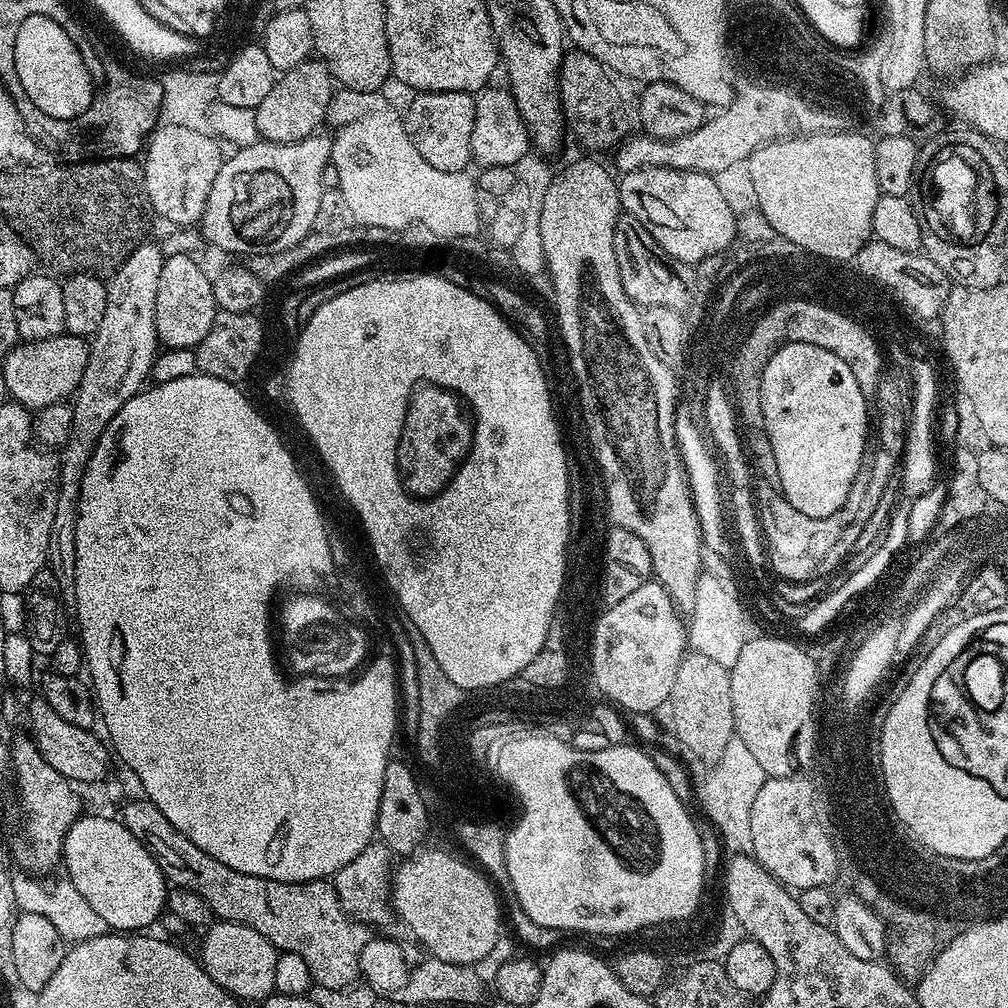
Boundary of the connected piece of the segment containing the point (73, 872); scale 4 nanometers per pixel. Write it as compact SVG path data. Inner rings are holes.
M91 814L81 815L79 820L74 822L74 826L70 826L70 830L64 839L64 855L62 857L63 867L68 867L68 876L70 879L71 887L78 890L78 894L82 894L82 898L86 898L86 902L90 902L90 906L94 910L94 914L98 914L98 918L102 918L107 922L109 929L115 930L120 934L136 934L141 930L148 930L152 923L159 918L160 912L165 911L166 901L168 898L168 888L164 875L160 873L160 868L156 865L156 859L152 857L146 850L146 846L142 846L142 842L138 842L138 838L134 838L134 834L130 834L130 830L126 830L126 826L119 820L107 820Z

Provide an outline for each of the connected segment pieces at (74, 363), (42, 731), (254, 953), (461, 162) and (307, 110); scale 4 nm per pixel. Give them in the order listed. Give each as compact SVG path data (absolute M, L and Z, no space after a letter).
M67 334L21 343L2 360L2 375L6 378L9 397L29 410L67 401L86 374L89 349L85 337Z
M36 698L28 704L28 728L32 731L30 739L42 754L42 758L46 758L46 762L50 762L50 766L54 766L54 770L58 770L58 774L62 774L67 780L94 783L109 779L109 749L103 739L100 741L95 736L95 731L70 726L70 722L58 718L58 714L54 714L54 710L50 710L50 706L42 698Z
M222 920L213 923L203 933L203 936L202 963L204 969L210 974L210 978L214 978L219 988L226 990L241 1002L247 1002L247 1000L263 1002L275 993L274 962L278 950L266 938L262 938L258 930L250 926L235 924L229 920Z
M416 92L413 100L408 104L408 113L403 113L402 119L408 136L414 142L418 154L434 166L434 170L443 172L464 172L467 164L473 163L472 135L476 121L476 101L471 92Z
M309 58L297 68L285 71L276 84L254 109L256 130L261 141L269 144L293 144L307 136L317 135L320 123L328 112L332 100L334 81L327 64L319 58Z

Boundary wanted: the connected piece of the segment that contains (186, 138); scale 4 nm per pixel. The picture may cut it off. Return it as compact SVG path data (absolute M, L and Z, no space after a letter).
M161 123L148 137L146 151L142 156L144 195L152 192L152 195L146 198L147 203L156 200L156 204L168 204L168 196L184 196L184 192L210 194L222 163L219 147L221 148L221 145L214 137L183 126Z

